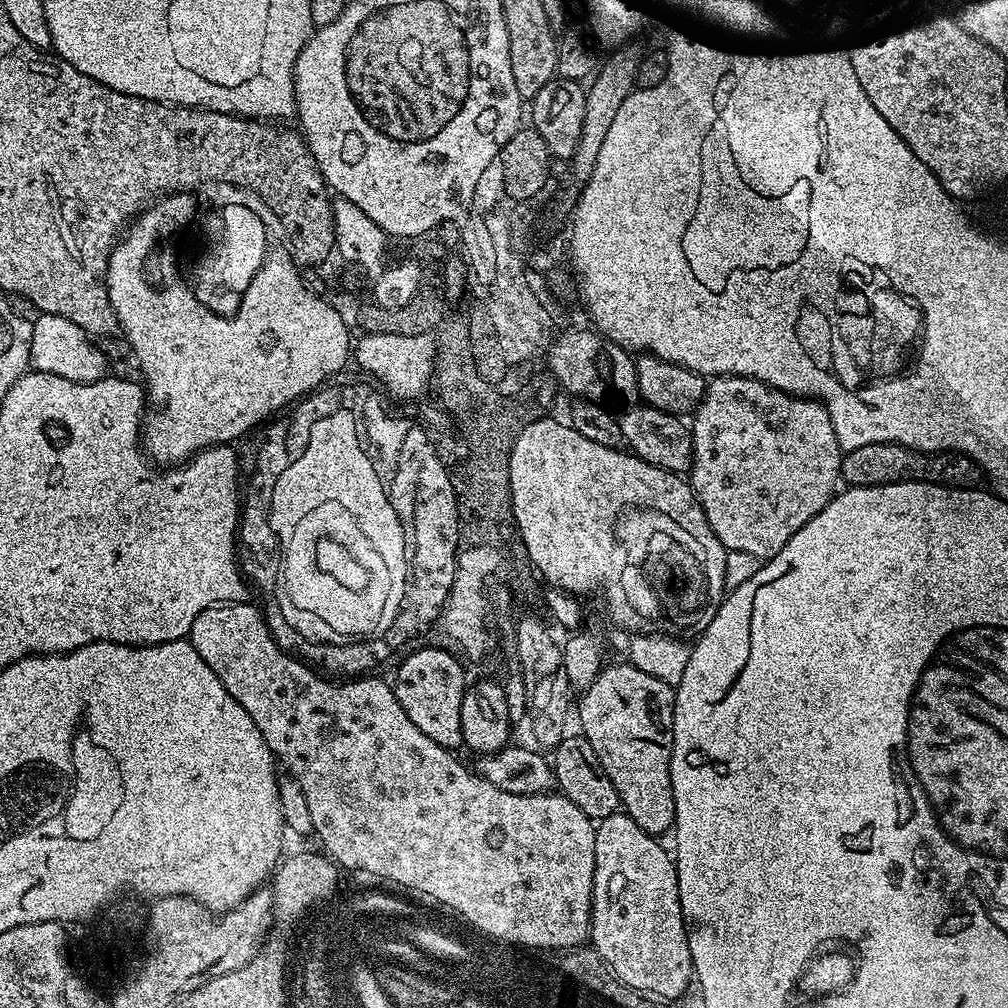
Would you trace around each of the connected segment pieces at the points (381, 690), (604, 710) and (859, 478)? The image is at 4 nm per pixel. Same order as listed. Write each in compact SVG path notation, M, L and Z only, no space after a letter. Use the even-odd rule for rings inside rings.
M255 603L223 604L220 607L207 608L194 618L190 639L194 650L202 654L202 662L218 674L222 686L254 718L254 726L262 734L266 746L270 746L273 757L279 767L287 775L296 780L306 796L310 816L313 818L312 831L315 839L320 839L324 846L323 851L341 869L349 868L352 872L365 872L368 876L377 876L380 880L389 880L400 888L409 888L412 892L425 892L432 900L445 909L452 904L452 909L458 908L464 915L471 917L481 928L488 929L498 936L508 940L524 941L524 944L549 945L555 948L575 949L592 930L592 883L594 882L594 842L596 841L596 824L570 798L566 798L559 791L545 792L542 796L527 796L526 794L506 794L498 790L498 786L490 786L471 767L468 768L456 757L455 751L438 746L434 738L426 738L410 717L406 710L402 710L402 702L383 684L365 683L351 687L329 688L328 684L320 683L316 677L308 675L304 668L286 658L283 650L276 645L273 629L268 629L269 621L265 613Z
M609 663L598 678L579 693L579 731L590 742L602 770L618 790L620 807L646 834L660 838L676 823L674 794L670 782L672 727L674 726L673 685L658 682L633 664Z
M871 444L858 446L858 450L844 452L840 461L840 475L848 486L878 486L897 484L899 480L913 480L941 484L943 488L974 488L982 480L982 469L968 456L960 452L915 452L900 444Z

